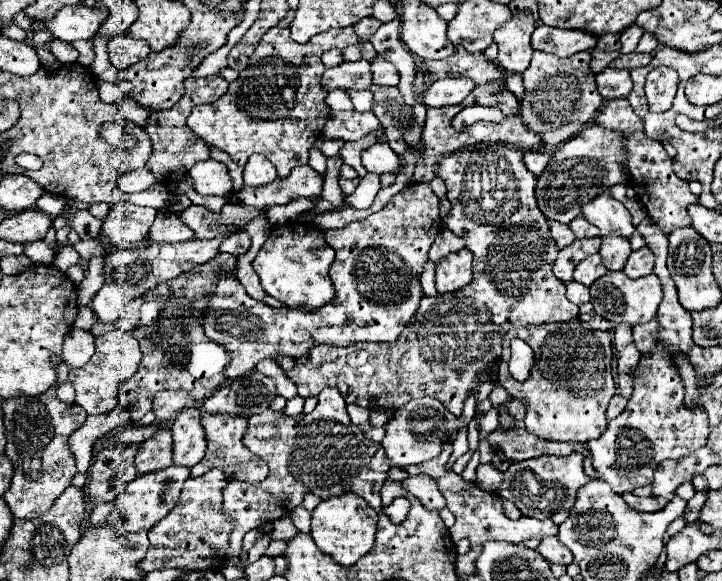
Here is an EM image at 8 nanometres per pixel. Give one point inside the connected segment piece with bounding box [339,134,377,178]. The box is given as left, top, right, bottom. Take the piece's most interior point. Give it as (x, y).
(351, 153)

